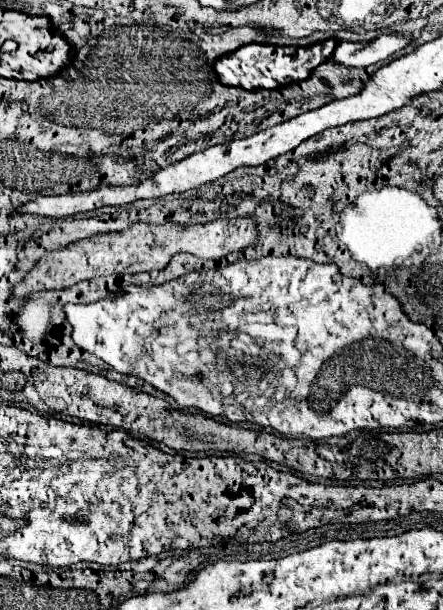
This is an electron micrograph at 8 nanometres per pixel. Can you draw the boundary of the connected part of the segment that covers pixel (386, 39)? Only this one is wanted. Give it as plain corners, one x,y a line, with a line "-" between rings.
382,34
368,42
338,42
330,60
346,68
366,68
386,60
396,50
402,50
408,42
410,38
400,34

